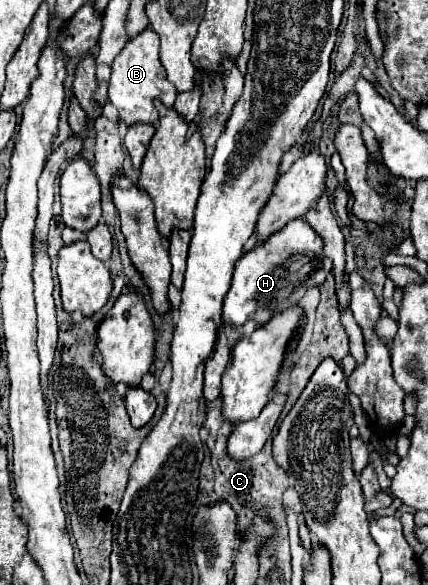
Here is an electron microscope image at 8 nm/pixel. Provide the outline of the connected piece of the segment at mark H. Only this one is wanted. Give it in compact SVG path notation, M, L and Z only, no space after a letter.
M303 217L293 219L237 261L233 283L223 303L223 321L235 327L247 319L253 319L257 325L267 323L275 313L295 307L309 287L321 285L331 267L333 261L323 253L323 239Z

